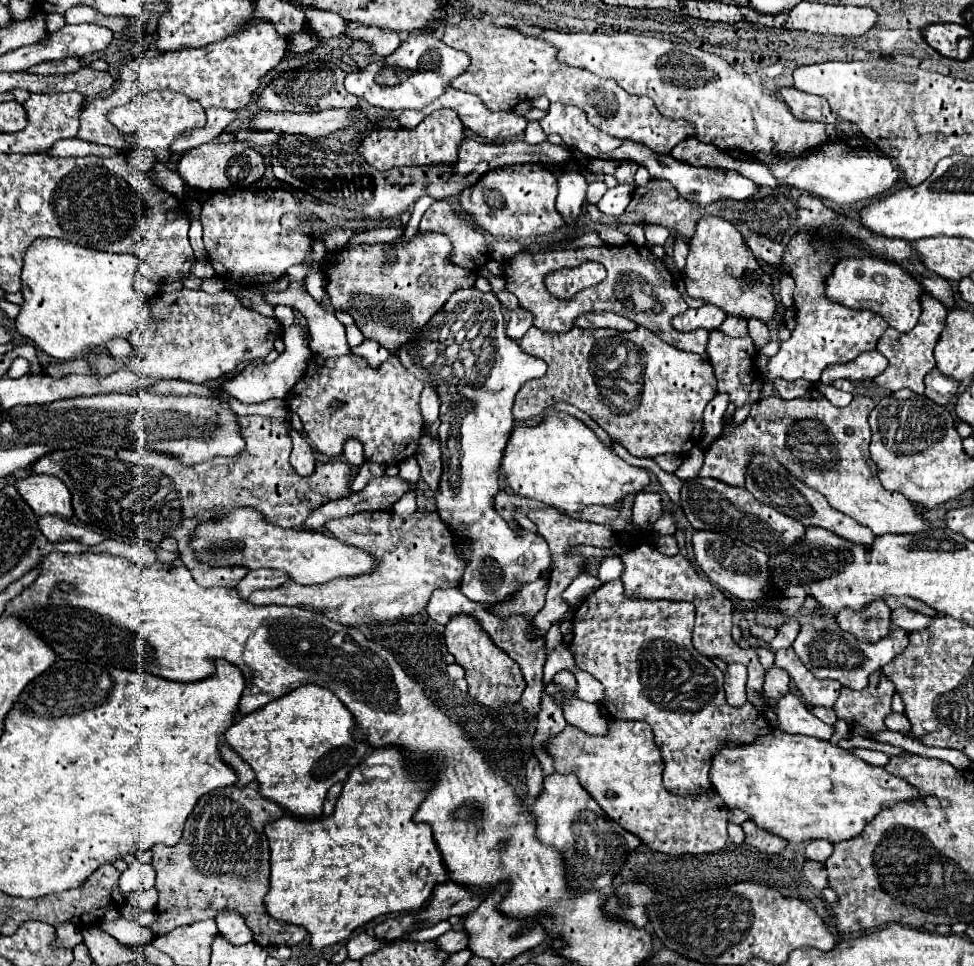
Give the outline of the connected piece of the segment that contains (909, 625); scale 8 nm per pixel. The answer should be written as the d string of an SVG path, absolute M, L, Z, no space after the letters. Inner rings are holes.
M901 607L891 611L891 620L895 622L895 626L903 628L905 632L915 632L915 630L927 628L927 624L931 624L933 616L925 616L915 610Z

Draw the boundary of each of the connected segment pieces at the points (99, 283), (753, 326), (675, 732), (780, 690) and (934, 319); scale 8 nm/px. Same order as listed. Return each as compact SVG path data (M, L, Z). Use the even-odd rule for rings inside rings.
M43 238L43 240L37 240L35 244L31 244L31 248L27 250L25 254L25 264L23 264L23 296L25 296L25 302L21 304L21 314L17 316L17 330L21 336L33 340L33 344L37 348L41 348L45 354L53 356L55 360L61 360L61 362L69 362L69 360L75 360L75 358L85 358L85 356L91 356L91 354L97 354L97 352L105 352L107 350L107 342L115 340L115 338L129 338L131 332L137 328L137 320L147 320L145 324L155 324L155 320L151 318L151 306L149 306L149 300L151 296L147 294L141 294L137 290L137 268L139 268L141 260L133 254L109 254L109 252L99 252L99 250L87 250L83 246L75 246L67 240L59 240L59 238Z
M751 318L749 320L749 330L751 330L751 338L753 338L757 348L763 348L767 342L771 342L771 330L763 322Z
M620 579L604 583L598 591L587 596L583 604L573 612L573 640L569 650L575 658L577 668L595 676L603 688L605 698L601 700L607 714L621 720L645 720L655 734L655 744L663 756L665 772L663 784L671 792L695 794L705 788L711 788L709 766L713 754L723 744L749 744L757 736L763 736L771 730L761 712L747 702L741 708L733 708L725 700L723 692L723 674L719 668L699 656L691 644L691 632L695 622L695 608L691 602L673 602L673 600L633 600L627 598Z
M777 666L767 670L765 674L765 686L763 686L763 696L771 702L777 704L781 696L789 692L789 674Z
M927 292L921 296L921 308L923 308L923 312L921 312L919 322L917 322L917 326L913 330L909 330L905 334L899 334L893 328L887 328L887 332L881 336L881 340L877 344L877 350L889 360L889 366L887 366L885 372L881 372L879 376L873 378L873 382L877 386L887 388L891 392L897 392L901 388L909 388L915 394L923 394L923 390L925 390L923 378L925 378L927 372L931 372L935 368L933 348L935 348L935 344L939 340L939 334L945 328L947 308Z

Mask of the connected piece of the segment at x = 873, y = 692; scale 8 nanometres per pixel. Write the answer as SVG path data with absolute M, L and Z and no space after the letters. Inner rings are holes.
M877 670L869 676L869 684L863 690L843 686L833 710L837 718L849 724L851 736L871 738L873 734L887 730L885 716L891 712L893 694L895 684Z

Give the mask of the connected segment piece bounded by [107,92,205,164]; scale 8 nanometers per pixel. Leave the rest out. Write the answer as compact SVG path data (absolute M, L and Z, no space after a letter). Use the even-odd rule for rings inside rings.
M149 92L133 98L129 104L113 108L107 114L109 122L123 134L135 140L133 148L149 148L157 162L167 164L171 160L171 144L177 136L181 136L185 130L191 128L203 128L205 126L205 110L199 102L193 102L185 98L179 92Z

